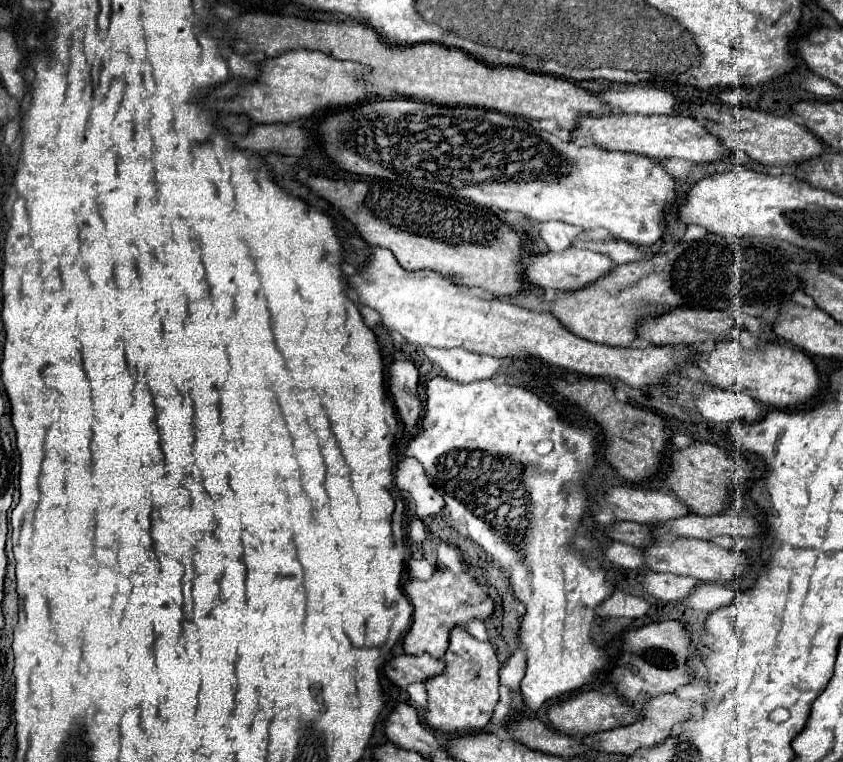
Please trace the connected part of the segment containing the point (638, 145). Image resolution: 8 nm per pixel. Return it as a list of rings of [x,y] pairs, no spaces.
[[[611,114],[601,118],[587,118],[579,120],[579,128],[573,132],[573,136],[585,136],[595,142],[599,142],[607,150],[621,150],[621,152],[633,152],[657,160],[665,158],[683,158],[695,164],[703,162],[715,162],[723,160],[731,154],[727,146],[719,142],[707,128],[705,120],[697,120],[691,116],[639,116],[639,114]]]

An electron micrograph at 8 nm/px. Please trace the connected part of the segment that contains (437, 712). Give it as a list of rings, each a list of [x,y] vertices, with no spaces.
[[[463,628],[451,632],[451,642],[445,654],[445,672],[425,682],[429,694],[427,722],[433,728],[441,728],[447,734],[455,732],[479,732],[483,730],[499,702],[499,660],[489,642],[479,642]]]

